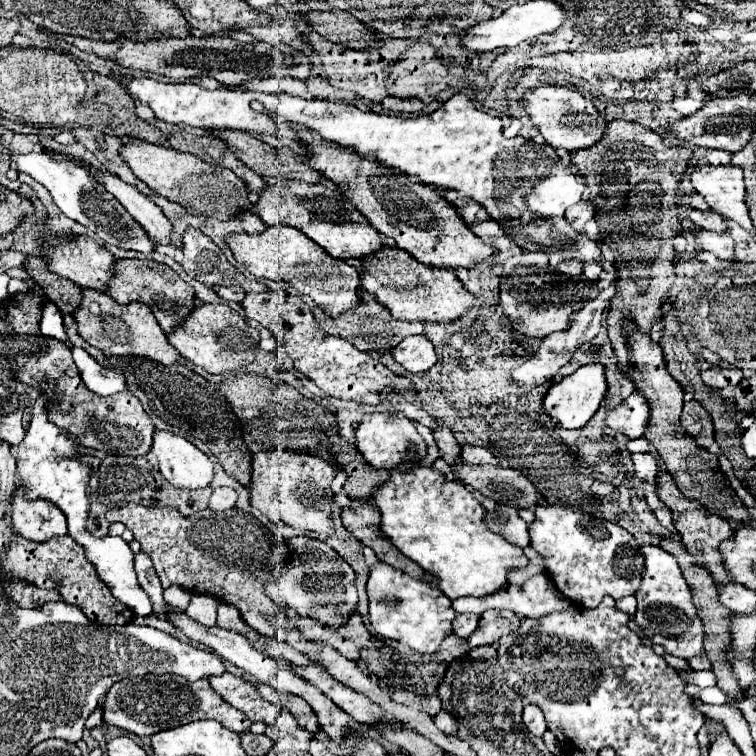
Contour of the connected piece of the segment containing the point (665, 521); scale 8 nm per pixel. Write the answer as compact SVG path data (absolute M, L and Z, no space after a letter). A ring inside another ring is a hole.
M663 504L657 512L655 512L655 516L657 516L657 520L661 522L661 526L665 526L671 534L675 534L677 530L675 530L675 526L673 526L673 522L671 522L671 510Z

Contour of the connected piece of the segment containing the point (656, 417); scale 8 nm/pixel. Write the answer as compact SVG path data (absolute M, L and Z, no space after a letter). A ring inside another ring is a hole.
M627 326L627 336L631 346L631 364L637 368L635 370L635 388L639 392L643 392L647 396L647 400L651 402L651 418L649 418L649 426L645 430L645 438L657 448L661 460L667 466L667 472L673 476L677 488L683 492L683 496L697 500L699 504L703 504L703 508L707 508L709 512L715 512L715 516L727 518L729 522L735 524L735 528L753 524L749 518L749 510L743 504L743 500L737 496L737 492L731 488L729 478L725 476L725 472L715 464L707 462L707 454L709 450L701 450L695 440L691 436L687 436L685 432L681 432L681 424L679 424L679 416L683 410L683 388L679 384L675 384L675 380L671 380L667 368L665 368L665 358L663 352L659 350L659 344L655 344L651 340L651 336L641 334L635 326Z

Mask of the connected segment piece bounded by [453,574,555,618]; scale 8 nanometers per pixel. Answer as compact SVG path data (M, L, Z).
M545 574L536 575L527 580L523 586L507 586L499 590L499 594L481 598L481 600L453 600L455 612L475 612L483 614L489 608L497 610L513 610L519 616L525 618L539 618L547 616L551 610L555 610L555 586Z

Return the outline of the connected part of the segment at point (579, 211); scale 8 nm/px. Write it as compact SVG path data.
M581 200L579 204L575 204L567 210L567 220L573 224L575 230L583 230L585 222L589 222L593 218L595 218L595 206L589 200Z

